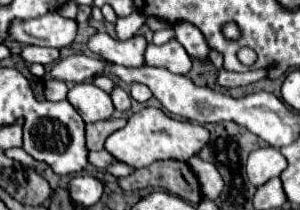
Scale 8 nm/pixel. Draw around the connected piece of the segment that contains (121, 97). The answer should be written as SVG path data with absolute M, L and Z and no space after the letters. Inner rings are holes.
M115 87L115 91L111 93L111 99L113 99L113 105L117 111L129 111L131 109L131 97L121 87Z

